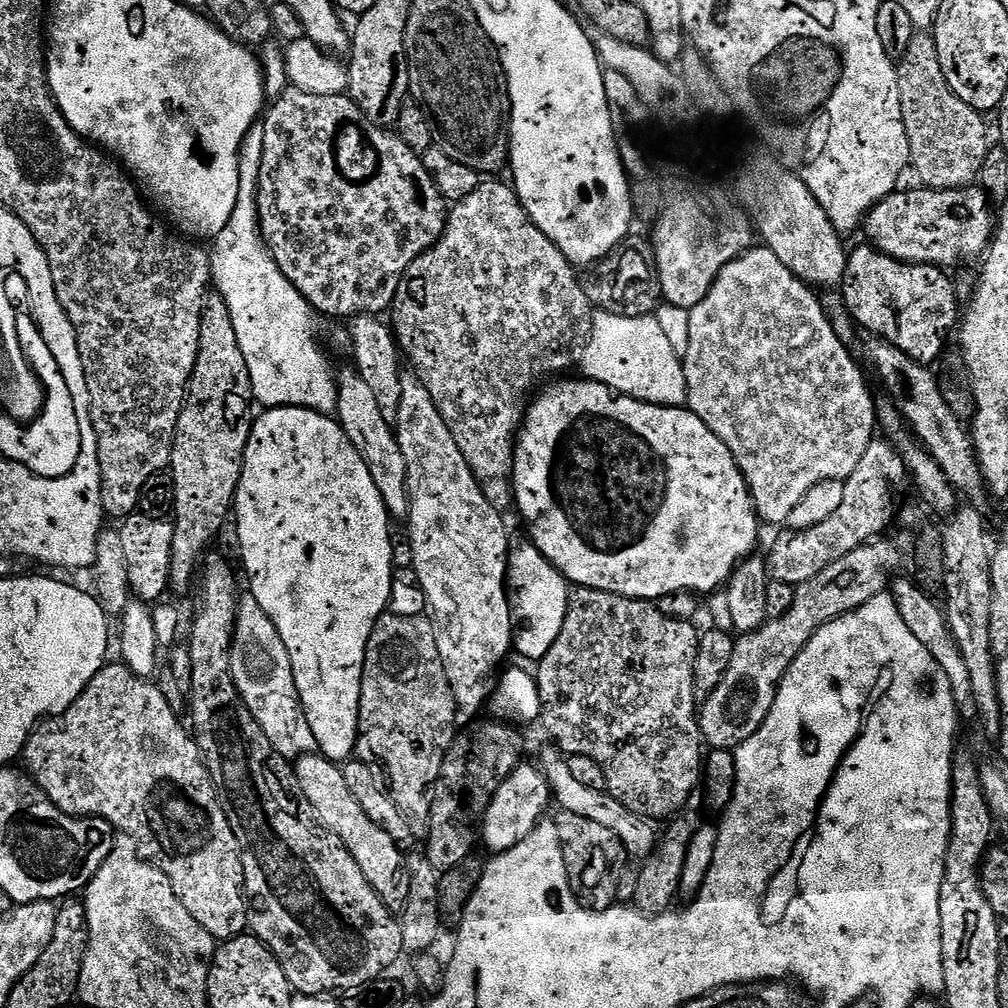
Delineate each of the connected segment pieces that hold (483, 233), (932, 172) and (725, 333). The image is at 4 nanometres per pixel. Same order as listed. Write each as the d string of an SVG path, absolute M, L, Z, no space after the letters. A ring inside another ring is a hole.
M482 182L478 186L478 190L474 190L474 194L470 194L470 198L462 198L461 200L455 201L451 205L448 214L448 224L444 227L444 235L440 237L440 240L433 246L433 248L427 248L424 253L422 253L419 258L412 263L405 271L400 282L400 288L396 291L396 299L390 309L390 319L391 327L394 329L396 343L400 345L401 353L406 354L412 359L411 367L414 369L417 376L426 386L426 390L430 390L430 396L434 398L434 402L438 406L438 410L442 414L442 418L446 418L446 426L450 426L450 434L454 434L454 442L458 442L458 450L462 450L462 458L466 458L466 462L470 466L470 470L474 474L474 478L480 484L480 489L482 494L486 494L486 502L490 502L490 506L494 506L502 514L507 513L507 508L511 509L514 504L514 489L512 487L512 460L516 456L516 441L517 436L520 431L520 425L524 423L526 419L526 405L529 403L530 395L528 396L528 391L531 390L535 384L543 385L544 379L547 376L559 377L561 374L568 374L571 368L575 369L579 365L582 354L586 350L588 345L588 339L592 333L592 318L594 315L594 306L588 300L588 293L586 291L585 285L582 283L580 285L580 280L576 277L577 269L572 265L572 263L565 258L565 256L560 253L560 247L554 242L550 242L550 238L546 238L546 234L542 234L542 230L538 230L538 226L530 218L530 214L526 214L526 210L522 206L522 202L516 196L515 187L509 186L507 183L504 184L488 184L488 182Z
M924 30L917 31L910 46L906 46L906 54L896 64L896 73L906 138L910 142L910 168L920 175L919 183L925 188L967 188L975 185L982 162L986 162L988 157L988 128L984 125L982 113L974 110L974 106L966 106L966 102L962 102L962 98L950 90L950 82L946 82L946 74L942 74L942 62L938 62L935 35Z
M753 246L736 260L731 260L720 271L714 286L710 286L706 298L702 298L702 302L698 302L698 306L694 306L689 311L688 348L682 353L688 391L687 407L698 418L702 418L702 422L706 422L706 426L710 426L710 430L714 430L714 434L718 434L718 438L726 442L730 454L734 454L734 462L738 462L752 494L752 501L756 504L756 515L765 525L787 525L794 506L798 506L798 502L806 498L809 490L822 481L847 481L848 477L854 474L854 470L858 470L858 462L862 462L862 454L866 454L866 450L872 445L878 432L876 418L878 404L877 401L872 401L872 392L864 381L864 372L856 365L855 358L848 353L851 352L849 345L843 344L838 334L834 334L834 326L830 326L821 297L815 294L817 295L809 285L798 279L790 270L786 270L786 266L778 262L778 258L770 249Z

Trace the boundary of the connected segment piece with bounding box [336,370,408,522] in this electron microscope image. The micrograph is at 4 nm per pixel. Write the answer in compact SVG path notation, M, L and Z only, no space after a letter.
M355 371L340 372L336 382L338 402L336 412L346 438L354 442L358 454L370 466L370 474L374 478L374 486L378 486L378 494L382 494L382 502L386 502L386 510L393 521L407 521L408 518L408 471L406 458L402 458L402 450L396 441L393 425L382 418L377 399L374 398L370 386L366 386L363 378Z

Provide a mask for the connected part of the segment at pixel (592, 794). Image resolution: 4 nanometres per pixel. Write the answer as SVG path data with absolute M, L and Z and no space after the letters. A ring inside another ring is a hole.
M549 746L541 754L538 764L544 777L548 780L548 787L552 789L555 803L560 803L559 807L563 811L578 814L582 818L596 820L602 826L606 826L606 830L613 832L624 843L624 849L627 850L629 857L641 856L641 858L647 858L652 855L658 843L657 825L653 821L634 814L634 810L622 806L622 802L618 802L618 798L614 798L609 791L599 792L598 790L590 790L587 786L581 786L570 775L570 766L567 759L555 747Z

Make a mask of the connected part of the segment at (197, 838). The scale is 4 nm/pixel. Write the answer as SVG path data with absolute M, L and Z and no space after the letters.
M123 662L112 663L105 663L104 669L88 683L84 693L63 714L45 719L37 727L31 738L29 738L28 745L24 747L22 760L25 760L32 767L30 775L39 788L48 796L48 801L61 808L67 816L99 818L110 822L117 833L126 834L130 837L136 844L138 854L149 864L161 868L166 874L166 878L170 878L170 886L174 886L174 894L178 894L182 906L186 906L188 913L217 942L233 940L236 936L245 935L248 928L248 905L244 895L244 867L240 857L240 843L230 826L222 797L215 782L212 781L212 775L208 773L208 767L204 764L204 755L200 753L200 747L196 745L195 735L185 725L185 729L180 725L180 720L176 717L171 702L164 697L162 689L155 688L155 683L151 679L134 675Z

